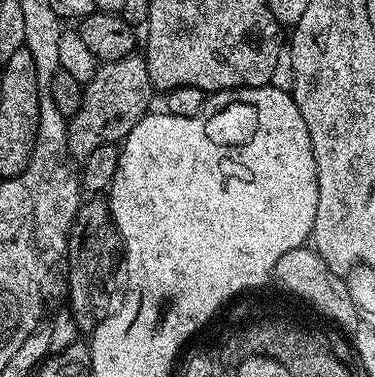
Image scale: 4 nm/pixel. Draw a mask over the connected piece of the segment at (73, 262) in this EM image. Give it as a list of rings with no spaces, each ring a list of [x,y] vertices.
[[[91,198],[80,203],[79,213],[67,236],[67,263],[65,265],[65,292],[71,295],[69,312],[74,317],[80,333],[90,334],[95,331],[97,315],[91,296],[99,296],[103,288],[111,284],[115,271],[121,268],[121,237],[115,230],[111,219],[108,201],[103,198]]]

